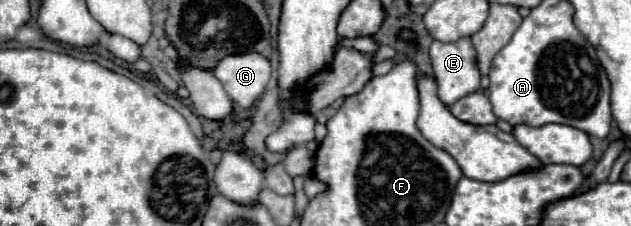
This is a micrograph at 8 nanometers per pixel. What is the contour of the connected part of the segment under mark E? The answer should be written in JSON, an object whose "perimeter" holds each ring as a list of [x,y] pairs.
{"perimeter":[[[469,37],[455,43],[433,41],[431,49],[433,75],[439,85],[439,99],[447,105],[479,89],[479,69],[475,61],[475,49]]]}

